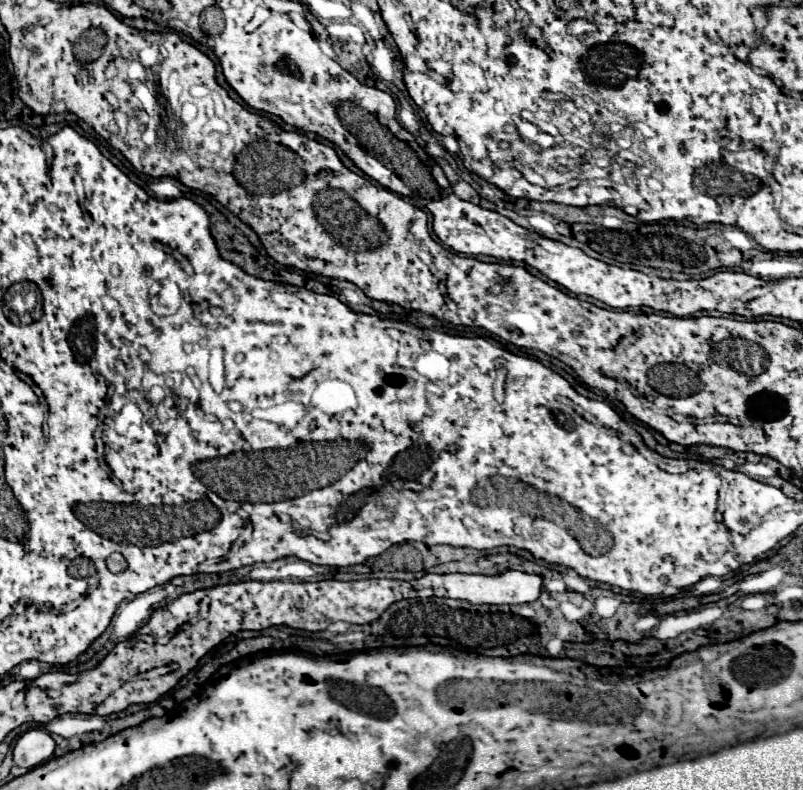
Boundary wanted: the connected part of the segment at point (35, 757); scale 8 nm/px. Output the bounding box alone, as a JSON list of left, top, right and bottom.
[12,730,54,768]

